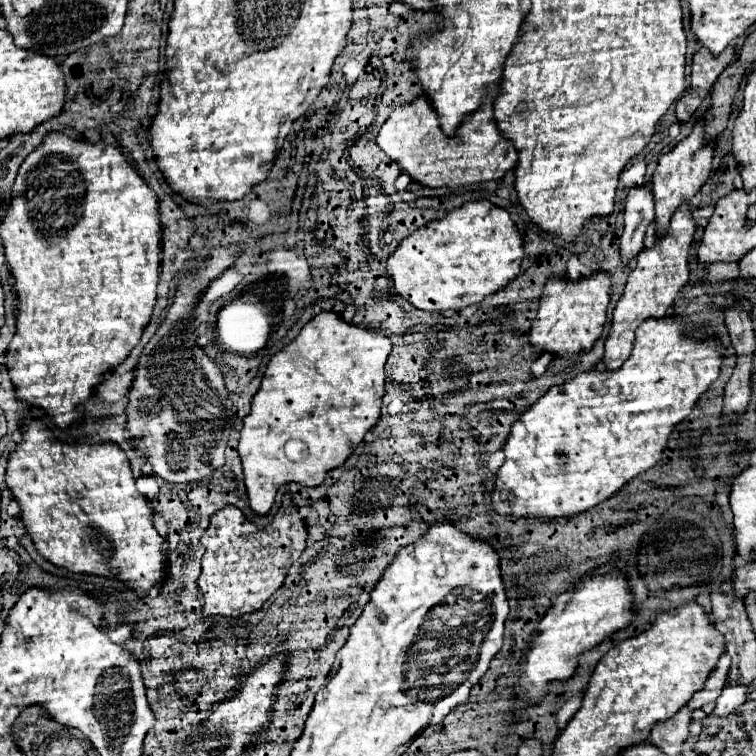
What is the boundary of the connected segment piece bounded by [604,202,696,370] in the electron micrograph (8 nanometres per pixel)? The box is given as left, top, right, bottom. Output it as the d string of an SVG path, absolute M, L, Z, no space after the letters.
M684 202L670 220L670 226L666 230L666 236L656 236L652 248L642 248L636 256L636 268L630 270L624 294L620 296L614 316L612 316L612 328L606 338L606 354L604 354L604 366L606 368L620 368L624 360L630 356L634 346L634 330L646 320L646 318L660 318L666 314L666 308L674 302L676 294L682 290L682 286L688 282L688 248L692 242L696 230L694 216L690 212L690 204Z

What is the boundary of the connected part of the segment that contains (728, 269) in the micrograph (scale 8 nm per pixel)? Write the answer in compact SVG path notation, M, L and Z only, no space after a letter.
M716 262L708 266L708 282L722 282L722 280L734 280L738 278L738 262Z

